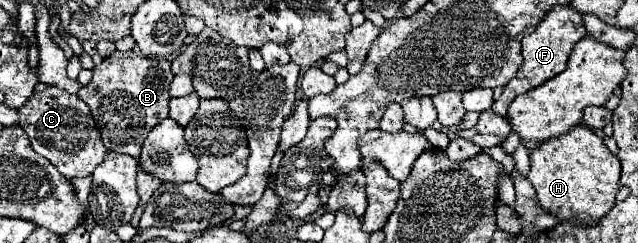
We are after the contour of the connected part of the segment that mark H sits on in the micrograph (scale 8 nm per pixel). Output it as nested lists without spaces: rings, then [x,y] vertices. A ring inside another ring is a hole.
[[[578,124],[568,134],[550,138],[530,152],[528,180],[538,194],[540,206],[560,222],[572,220],[576,226],[594,226],[616,204],[620,162],[592,128]]]

